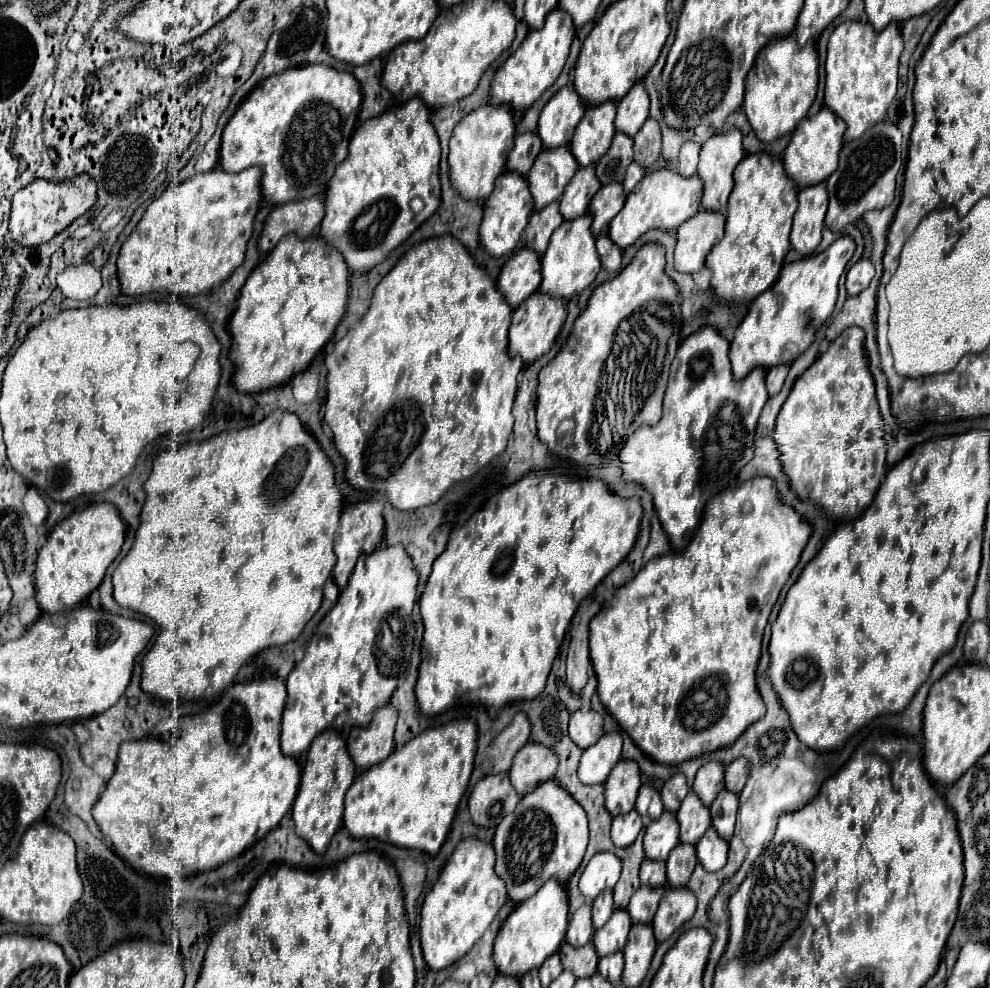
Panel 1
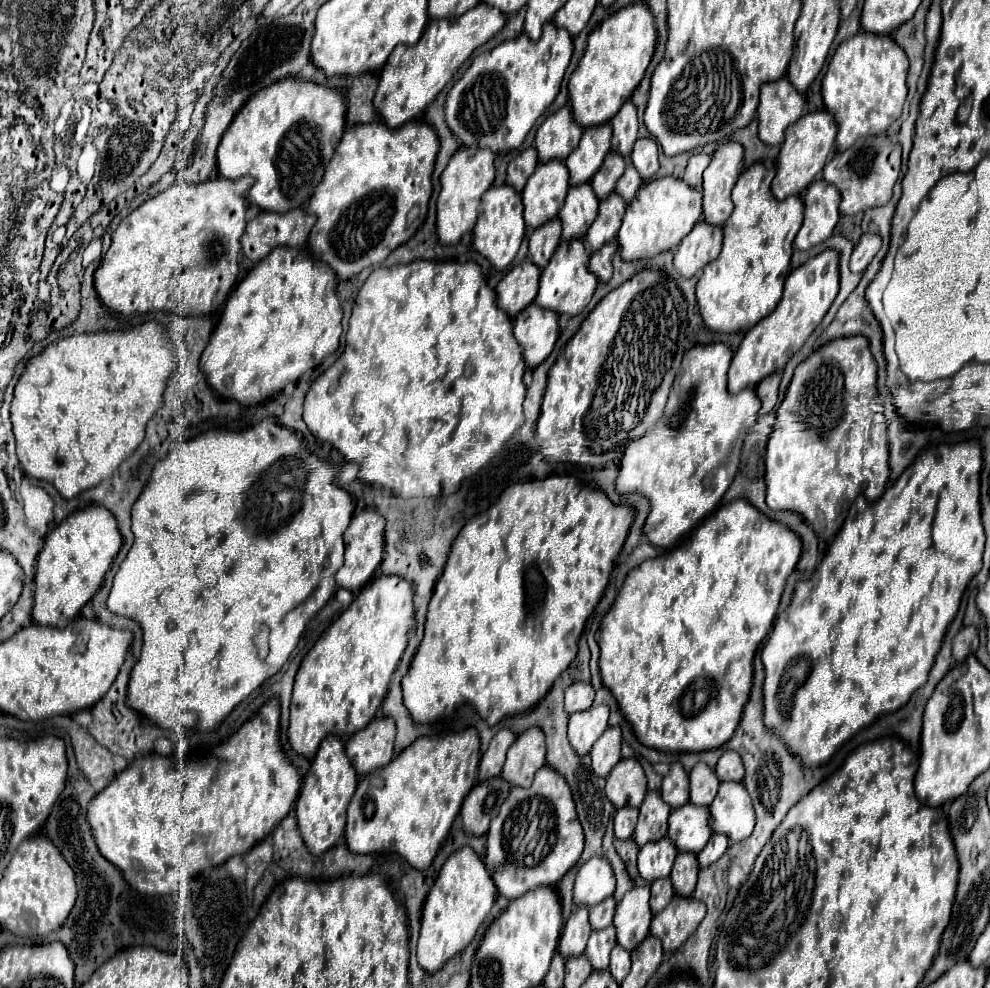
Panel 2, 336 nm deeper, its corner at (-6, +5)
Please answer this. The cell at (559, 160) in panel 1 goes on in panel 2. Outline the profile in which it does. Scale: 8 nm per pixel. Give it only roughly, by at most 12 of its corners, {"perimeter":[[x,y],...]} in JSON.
{"perimeter":[[561,160],[537,166],[521,192],[525,224],[555,218],[569,192]]}

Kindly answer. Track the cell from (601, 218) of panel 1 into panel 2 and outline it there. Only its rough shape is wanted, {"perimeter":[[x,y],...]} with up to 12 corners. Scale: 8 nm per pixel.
{"perimeter":[[615,192],[599,202],[597,220],[585,234],[597,250],[611,242],[625,214]]}

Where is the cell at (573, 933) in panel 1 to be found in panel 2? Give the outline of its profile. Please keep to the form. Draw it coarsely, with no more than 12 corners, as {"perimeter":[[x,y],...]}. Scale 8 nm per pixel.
{"perimeter":[[589,908],[565,922],[559,952],[581,956],[589,940]]}

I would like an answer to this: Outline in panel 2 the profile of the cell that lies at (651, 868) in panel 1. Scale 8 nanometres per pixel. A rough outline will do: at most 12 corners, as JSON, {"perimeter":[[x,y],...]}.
{"perimeter":[[669,878],[651,882],[651,910],[661,912],[673,898]]}

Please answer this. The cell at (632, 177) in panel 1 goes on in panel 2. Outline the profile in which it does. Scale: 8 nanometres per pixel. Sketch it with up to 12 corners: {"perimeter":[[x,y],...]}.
{"perimeter":[[629,164],[615,192],[631,202],[641,188],[639,172]]}

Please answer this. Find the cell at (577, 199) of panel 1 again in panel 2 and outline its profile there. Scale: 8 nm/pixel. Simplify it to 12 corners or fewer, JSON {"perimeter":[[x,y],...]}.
{"perimeter":[[589,184],[569,190],[559,220],[563,240],[581,238],[597,216]]}

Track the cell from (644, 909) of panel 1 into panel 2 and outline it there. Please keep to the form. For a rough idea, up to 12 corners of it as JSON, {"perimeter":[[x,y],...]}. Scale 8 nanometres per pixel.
{"perimeter":[[635,886],[617,904],[617,942],[633,950],[647,938],[653,912],[649,886]]}

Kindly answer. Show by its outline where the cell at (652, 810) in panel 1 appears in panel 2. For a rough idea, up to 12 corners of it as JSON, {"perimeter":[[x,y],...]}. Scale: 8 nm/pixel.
{"perimeter":[[647,792],[635,842],[643,846],[667,834],[669,804]]}

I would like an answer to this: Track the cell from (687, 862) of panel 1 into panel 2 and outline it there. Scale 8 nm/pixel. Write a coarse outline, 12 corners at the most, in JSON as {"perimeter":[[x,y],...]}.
{"perimeter":[[681,852],[669,874],[675,894],[691,896],[697,856]]}

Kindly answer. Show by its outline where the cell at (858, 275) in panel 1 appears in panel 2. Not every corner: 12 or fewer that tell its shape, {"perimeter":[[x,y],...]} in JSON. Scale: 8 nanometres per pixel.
{"perimeter":[[863,234],[851,256],[851,272],[865,272],[881,248],[879,234]]}

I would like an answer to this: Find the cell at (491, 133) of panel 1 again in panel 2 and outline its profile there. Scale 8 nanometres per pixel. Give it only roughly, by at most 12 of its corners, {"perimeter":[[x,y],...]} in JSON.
{"perimeter":[[459,148],[441,174],[437,234],[473,230],[495,156]]}

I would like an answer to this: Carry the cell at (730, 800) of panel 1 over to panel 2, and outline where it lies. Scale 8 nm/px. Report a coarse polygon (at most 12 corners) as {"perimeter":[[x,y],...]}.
{"perimeter":[[721,782],[713,832],[741,842],[755,812],[741,782]]}

